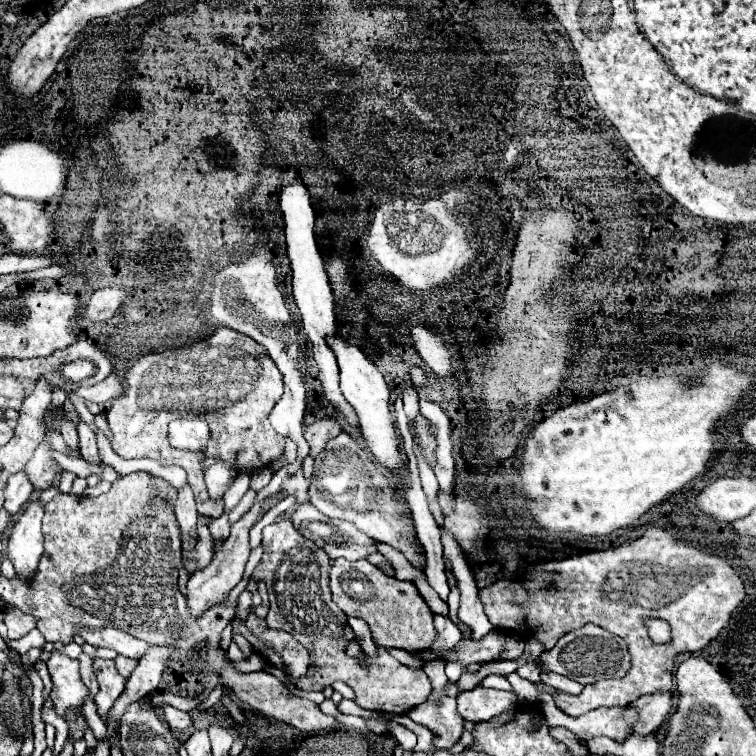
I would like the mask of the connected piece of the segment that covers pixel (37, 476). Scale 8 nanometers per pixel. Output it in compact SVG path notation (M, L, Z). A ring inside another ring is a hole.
M44 438L44 442L40 442L38 448L34 450L32 460L26 464L26 474L36 490L50 488L52 482L60 476L60 466L54 460L50 460L50 452L52 452L52 446Z

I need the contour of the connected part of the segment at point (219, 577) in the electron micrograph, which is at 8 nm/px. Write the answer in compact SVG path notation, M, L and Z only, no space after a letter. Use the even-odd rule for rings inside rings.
M276 492L276 494L272 494L270 498L256 502L238 522L232 524L232 530L230 530L230 536L228 536L224 548L218 550L218 552L214 552L214 558L212 558L212 562L208 564L208 568L204 568L204 570L192 574L192 578L190 578L188 584L186 584L186 598L188 598L188 606L190 606L190 614L192 614L192 616L200 616L200 614L208 608L208 604L216 604L216 602L224 600L224 598L228 596L228 592L240 582L240 578L242 578L242 574L244 574L244 564L246 564L246 560L248 560L248 556L250 556L248 532L250 532L250 528L258 522L260 514L264 512L264 506L268 506L270 500L280 500L280 498L282 498L282 492Z

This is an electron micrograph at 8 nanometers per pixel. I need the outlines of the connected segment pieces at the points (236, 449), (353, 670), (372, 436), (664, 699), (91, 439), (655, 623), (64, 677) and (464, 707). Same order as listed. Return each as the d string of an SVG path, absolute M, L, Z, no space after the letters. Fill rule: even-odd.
M256 344L256 376L252 376L252 388L240 396L220 398L220 404L214 404L212 412L202 414L202 418L206 418L210 424L210 442L204 450L206 456L220 456L222 462L226 462L234 472L240 472L242 468L260 470L276 460L284 452L284 436L272 428L268 414L282 392L282 372L276 368L266 348Z
M282 518L266 526L262 546L264 554L254 570L254 578L262 578L268 586L268 628L290 632L310 650L310 670L296 682L298 690L324 690L332 682L342 680L354 690L354 702L360 708L386 714L406 714L426 700L430 694L430 682L426 674L422 670L414 672L406 668L384 648L378 648L378 658L368 658L368 670L344 654L344 648L354 638L354 632L346 622L346 614L342 612L340 616L340 608L332 602L332 592L328 588L330 558L324 550L316 548L312 540L304 540L304 536L296 532L290 518Z
M334 334L334 336L328 336L328 346L332 346L332 352L334 352L336 362L338 362L340 390L360 418L360 426L362 426L362 434L364 434L368 450L388 470L392 470L392 472L402 470L404 460L400 458L400 452L398 452L400 440L398 440L398 434L394 430L394 422L392 422L392 414L390 414L390 392L388 392L388 384L386 384L384 376L368 360L368 356L364 356L364 352L356 344L352 344L350 340Z
M654 692L654 694L638 698L630 706L640 710L640 718L632 726L630 732L648 734L648 732L658 730L662 726L662 722L666 720L666 716L672 712L674 702L676 702L676 696L672 692Z
M78 418L78 436L80 436L80 452L84 456L86 462L90 464L102 464L98 458L98 448L96 448L96 436L90 428L90 424L86 424L84 420Z
M646 618L644 626L648 628L648 636L650 636L650 640L654 640L654 644L668 644L670 642L670 628L668 628L666 620Z
M52 652L52 656L46 660L50 678L52 678L52 694L50 698L54 700L56 712L60 716L64 716L66 708L74 708L76 710L76 724L70 728L70 736L72 738L82 738L84 736L84 728L86 722L82 720L82 712L80 706L84 702L84 698L88 696L86 686L80 680L80 662L74 658L68 658L64 652Z
M481 686L459 693L456 702L460 716L468 722L484 722L494 718L496 714L502 714L520 706L518 698L512 692Z

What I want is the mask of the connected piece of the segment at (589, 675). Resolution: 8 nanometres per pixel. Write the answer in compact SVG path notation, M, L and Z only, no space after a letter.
M586 624L584 628L578 628L576 632L564 634L556 642L554 648L544 650L538 656L538 664L546 670L562 674L580 684L592 684L596 680L626 676L626 672L630 670L630 654L628 654L628 646L624 644L622 638L606 632L604 628L600 628L596 624Z

